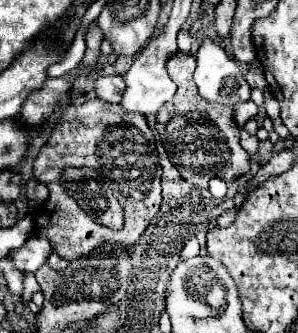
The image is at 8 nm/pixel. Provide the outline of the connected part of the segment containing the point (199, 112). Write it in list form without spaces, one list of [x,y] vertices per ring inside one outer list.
[[[179,51],[167,61],[167,73],[177,85],[177,93],[157,113],[155,127],[161,135],[169,161],[179,169],[181,177],[199,189],[207,189],[207,181],[211,177],[233,181],[247,173],[251,157],[239,145],[239,125],[233,121],[233,107],[205,103],[205,99],[201,99],[197,91],[197,85],[193,83],[193,71],[195,71],[193,55]]]

